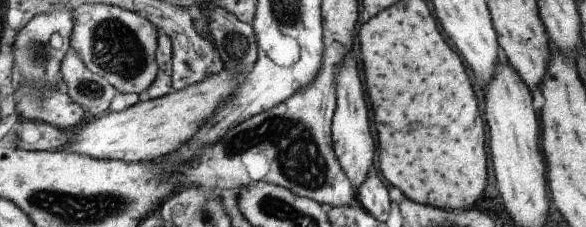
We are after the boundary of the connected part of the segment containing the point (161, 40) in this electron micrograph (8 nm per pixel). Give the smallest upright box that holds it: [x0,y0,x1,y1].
[140,32,174,100]

